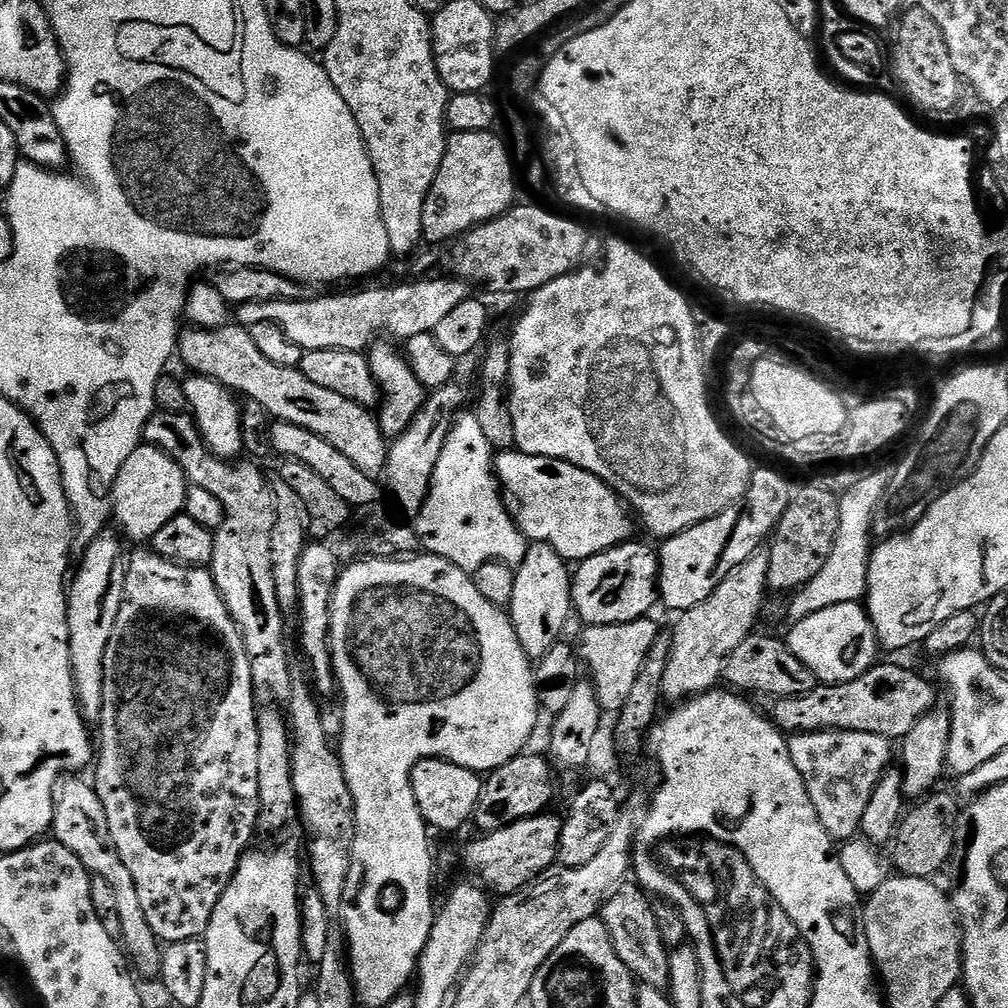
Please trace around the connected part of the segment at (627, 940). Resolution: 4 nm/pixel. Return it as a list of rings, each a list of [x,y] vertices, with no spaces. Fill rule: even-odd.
[[[625,882],[604,901],[602,919],[606,930],[612,932],[614,950],[618,958],[632,971],[633,977],[640,984],[649,984],[661,990],[667,989],[670,974],[668,957],[670,949],[662,942],[658,930],[654,904],[649,893],[635,882]],[[649,900],[649,901],[648,901]]]

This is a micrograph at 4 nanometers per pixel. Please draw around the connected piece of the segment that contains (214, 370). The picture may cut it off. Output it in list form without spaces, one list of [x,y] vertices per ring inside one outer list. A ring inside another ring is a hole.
[[[229,322],[222,328],[186,327],[178,336],[178,360],[185,364],[189,373],[205,376],[218,382],[223,388],[249,396],[256,404],[261,404],[276,422],[302,426],[318,438],[326,438],[334,450],[342,450],[358,470],[376,478],[383,473],[388,464],[389,437],[380,429],[380,421],[369,409],[326,390],[323,386],[310,382],[299,367],[285,366],[270,362],[254,346],[254,338],[249,329]]]

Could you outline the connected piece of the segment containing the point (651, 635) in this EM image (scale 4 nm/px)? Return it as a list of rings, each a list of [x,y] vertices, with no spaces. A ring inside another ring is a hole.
[[[652,618],[622,622],[621,624],[593,624],[583,629],[578,643],[578,655],[590,677],[592,685],[596,687],[596,697],[601,709],[605,713],[619,713],[622,706],[626,706],[626,698],[630,698],[630,689],[638,679],[638,670],[642,670],[642,662],[646,662],[646,654],[650,654],[650,646],[660,637],[662,628],[652,621]]]

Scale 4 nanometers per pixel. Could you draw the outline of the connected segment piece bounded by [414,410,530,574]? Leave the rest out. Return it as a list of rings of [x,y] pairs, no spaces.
[[[465,411],[457,417],[456,425],[446,438],[446,446],[442,446],[428,497],[414,518],[421,549],[441,556],[469,574],[491,560],[519,566],[522,558],[526,558],[530,541],[517,526],[509,505],[506,500],[504,505],[503,499],[493,446],[486,442],[486,434],[482,434],[482,425],[475,411]]]

